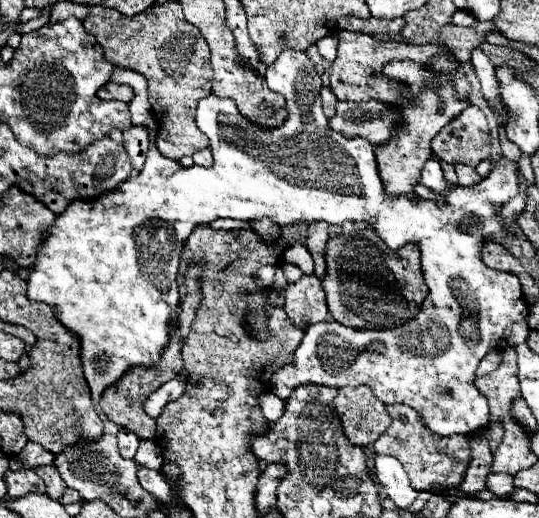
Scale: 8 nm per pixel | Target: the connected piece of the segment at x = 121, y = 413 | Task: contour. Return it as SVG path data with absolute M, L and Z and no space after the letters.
M175 322L175 330L171 330L171 342L167 346L167 350L163 352L163 358L159 360L159 366L153 368L141 368L135 366L135 370L129 370L123 378L119 378L119 382L115 382L115 386L109 386L99 400L99 406L103 410L103 414L115 422L121 428L131 430L133 434L137 434L141 440L151 440L155 438L155 420L149 418L143 410L143 402L147 400L149 394L153 394L159 386L163 386L167 380L173 380L181 368L183 368L183 356L181 356L181 348L183 348L183 336L177 334L177 326L179 322Z

